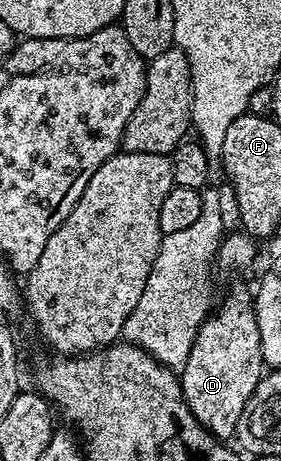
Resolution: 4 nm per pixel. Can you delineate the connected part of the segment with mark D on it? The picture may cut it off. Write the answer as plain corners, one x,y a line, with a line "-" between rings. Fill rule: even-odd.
231,287
227,296
219,303
219,308
212,310
199,326
197,337
193,341
193,349
189,349
189,361
185,361
179,375
179,383
183,386
183,399
187,408
197,417
200,427
204,427
210,435
220,441
227,441
238,432
239,418
243,416
249,397
253,397
253,389
262,381
265,364
261,353
261,333
257,329
257,313
255,300
250,290
243,287

